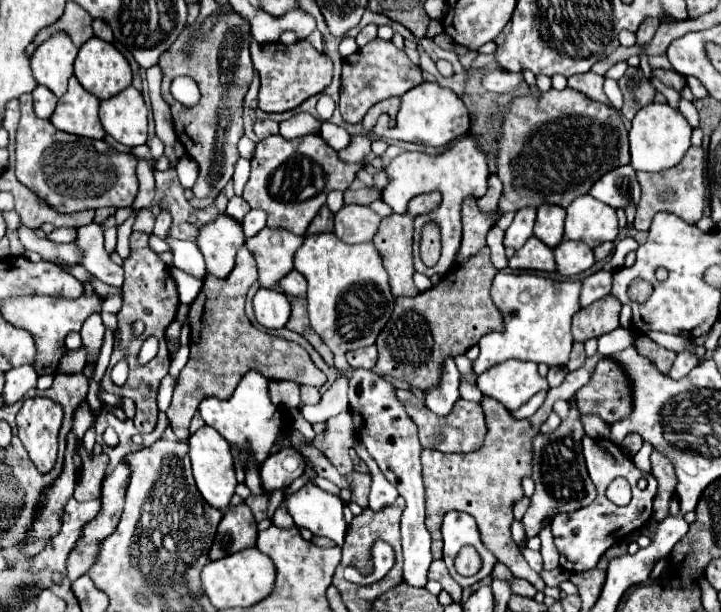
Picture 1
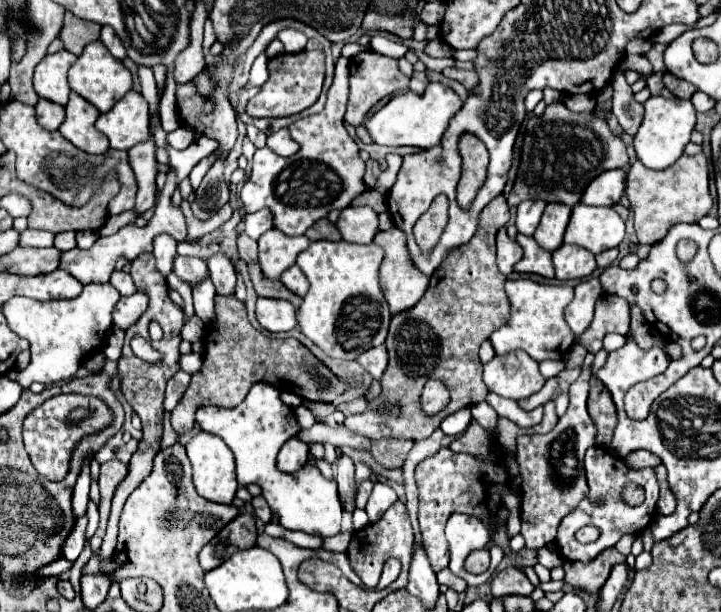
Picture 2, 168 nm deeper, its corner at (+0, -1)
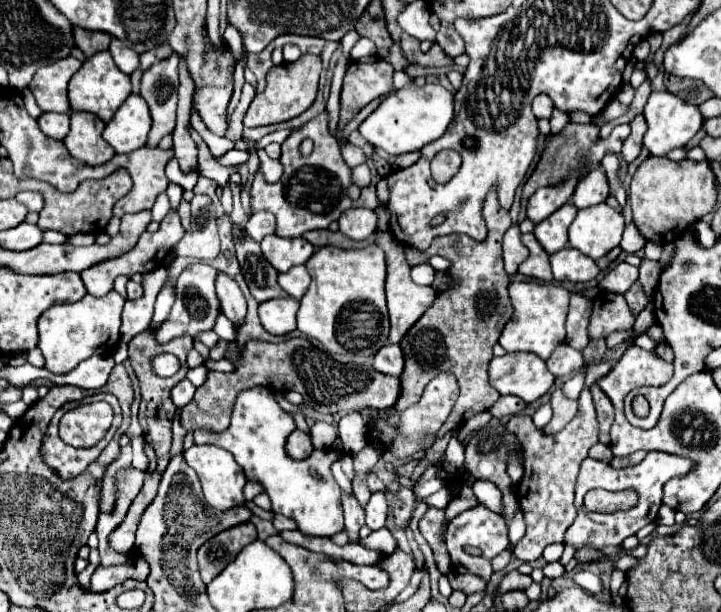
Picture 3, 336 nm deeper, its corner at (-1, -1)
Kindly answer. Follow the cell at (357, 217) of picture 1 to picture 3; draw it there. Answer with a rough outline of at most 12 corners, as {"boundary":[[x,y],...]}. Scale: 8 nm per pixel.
{"boundary":[[350,208],[340,216],[340,232],[366,240],[376,232],[376,214]]}

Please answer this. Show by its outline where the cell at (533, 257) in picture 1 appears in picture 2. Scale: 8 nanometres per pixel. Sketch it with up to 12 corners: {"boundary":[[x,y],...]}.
{"boundary":[[517,234],[525,254],[517,272],[553,278],[551,252],[531,236]]}

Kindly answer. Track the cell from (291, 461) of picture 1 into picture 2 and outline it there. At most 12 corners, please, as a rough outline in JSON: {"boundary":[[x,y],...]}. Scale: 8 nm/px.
{"boundary":[[299,438],[283,444],[277,468],[293,474],[307,462],[309,446]]}

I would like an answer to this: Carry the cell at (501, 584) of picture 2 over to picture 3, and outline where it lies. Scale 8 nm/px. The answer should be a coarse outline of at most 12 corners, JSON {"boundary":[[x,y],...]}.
{"boundary":[[512,570],[502,578],[500,594],[526,590],[530,576]]}

